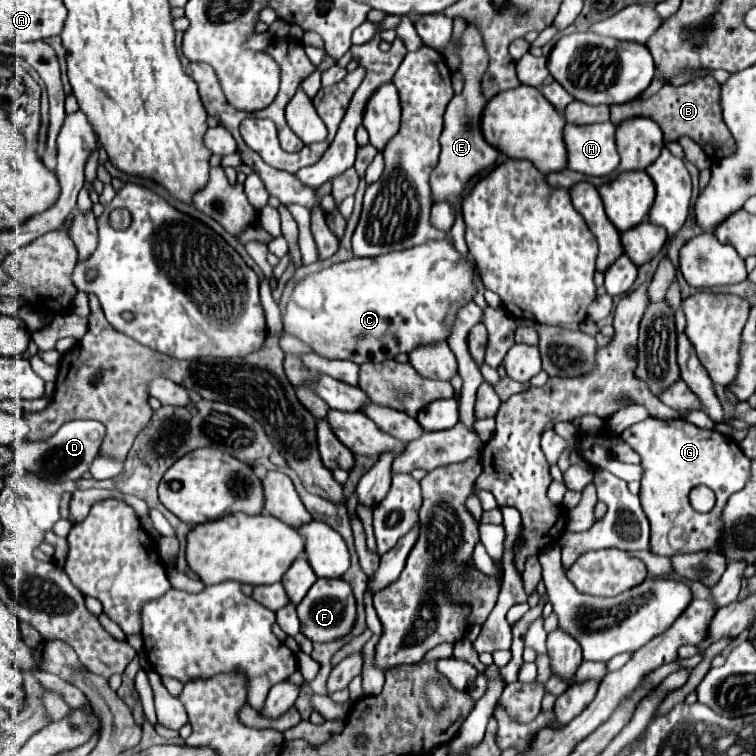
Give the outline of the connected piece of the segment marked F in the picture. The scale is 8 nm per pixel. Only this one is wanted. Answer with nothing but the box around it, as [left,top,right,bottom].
[297,579,355,641]

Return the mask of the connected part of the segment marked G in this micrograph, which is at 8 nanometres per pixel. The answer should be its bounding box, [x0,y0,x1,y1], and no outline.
[619,417,751,557]

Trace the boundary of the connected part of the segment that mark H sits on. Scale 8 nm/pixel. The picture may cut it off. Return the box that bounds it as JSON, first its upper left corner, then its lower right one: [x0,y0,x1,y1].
[563,121,619,175]

